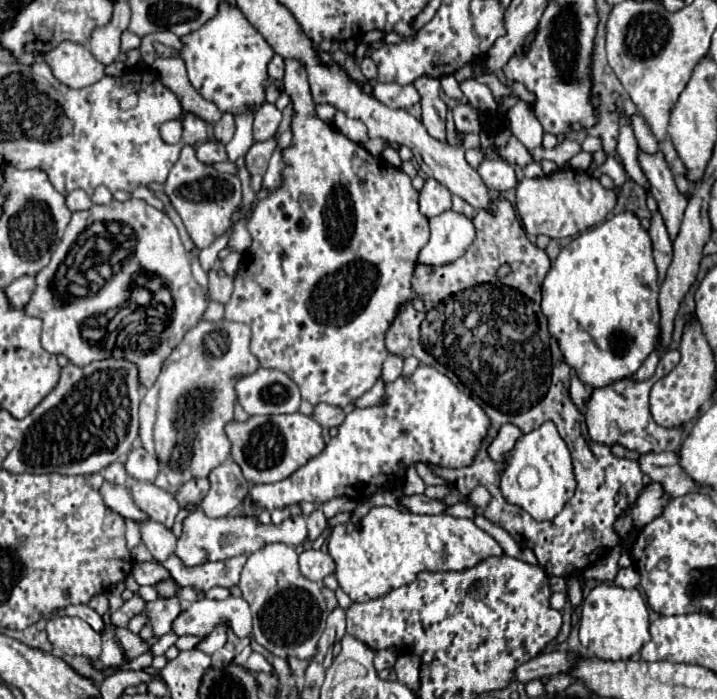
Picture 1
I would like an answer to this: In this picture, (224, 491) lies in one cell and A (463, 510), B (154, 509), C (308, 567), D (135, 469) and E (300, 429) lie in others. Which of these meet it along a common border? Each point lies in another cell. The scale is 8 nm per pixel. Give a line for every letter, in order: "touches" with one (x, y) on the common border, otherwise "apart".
A: apart
B: apart
C: apart
D: apart
E: touches (241, 471)

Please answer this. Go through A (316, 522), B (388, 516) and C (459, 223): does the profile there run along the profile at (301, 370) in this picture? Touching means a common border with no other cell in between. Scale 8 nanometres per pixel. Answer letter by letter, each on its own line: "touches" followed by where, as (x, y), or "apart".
A: apart
B: apart
C: touches (426, 242)

